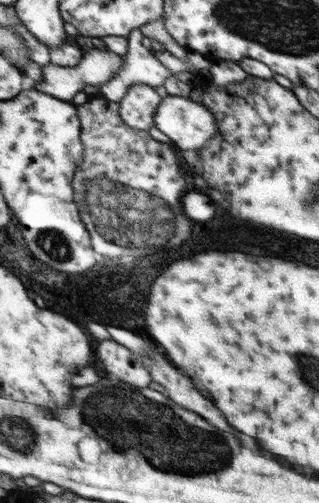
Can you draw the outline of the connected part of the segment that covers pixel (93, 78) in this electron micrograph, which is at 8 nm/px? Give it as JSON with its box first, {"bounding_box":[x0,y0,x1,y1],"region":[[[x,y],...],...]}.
{"bounding_box":[39,49,124,101],"region":[[[91,49],[75,68],[65,68],[57,63],[45,67],[45,81],[39,83],[41,91],[57,96],[63,101],[75,101],[86,87],[102,87],[123,69],[124,56],[112,50]]]}

